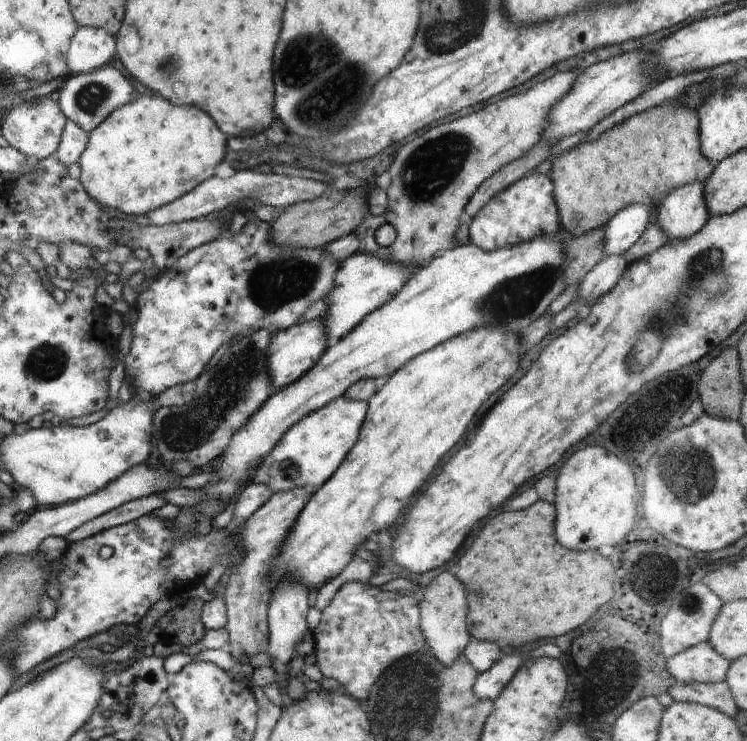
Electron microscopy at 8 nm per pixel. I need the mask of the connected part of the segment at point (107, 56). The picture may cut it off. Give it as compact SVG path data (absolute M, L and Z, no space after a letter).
M80 26L70 42L67 62L72 75L88 74L110 64L116 56L115 36L105 30Z

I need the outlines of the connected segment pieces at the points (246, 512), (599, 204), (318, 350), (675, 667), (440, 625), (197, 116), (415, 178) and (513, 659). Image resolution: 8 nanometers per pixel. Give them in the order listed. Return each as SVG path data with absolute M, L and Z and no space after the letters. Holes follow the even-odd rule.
M251 481L248 486L245 486L240 496L238 496L232 521L224 530L228 534L236 535L246 524L250 515L253 515L256 510L262 508L268 502L271 494L272 492L270 492L270 488L266 484L254 484L254 481Z
M676 101L635 114L626 122L616 124L614 128L600 134L598 140L578 143L570 150L554 156L549 177L554 186L554 200L561 226L570 237L578 238L586 232L604 227L614 214L628 208L630 204L647 207L652 204L659 205L675 188L692 182L705 183L714 167L715 164L701 151L700 124L696 109L692 110Z
M315 319L309 322L300 322L270 335L270 346L268 346L268 376L274 386L275 392L286 388L286 386L296 382L302 374L314 368L318 358L322 356L329 342L324 330L322 319Z
M708 642L666 659L668 672L680 682L719 683L726 680L731 661L718 654Z
M450 572L438 574L419 595L420 630L426 642L426 649L438 659L442 666L452 663L465 651L470 633L468 627L468 606L466 606L466 590L462 582Z
M159 94L138 95L130 104L115 108L88 138L88 144L78 159L79 181L96 202L128 216L150 214L194 190L214 176L215 168L226 154L230 139L218 125L197 106L174 106Z
M574 69L556 72L552 78L538 82L528 92L486 104L477 112L456 118L442 126L434 126L408 142L398 152L398 158L394 158L390 176L384 180L388 196L386 214L369 214L354 232L360 239L357 251L398 262L400 266L411 269L431 264L436 252L445 244L456 240L466 205L482 182L494 176L506 164L536 148L550 118L550 110L562 96L570 92L570 86L574 86L578 76L580 71ZM382 224L390 224L396 230L396 240L386 248L376 243L376 230Z
M503 654L490 670L477 675L472 686L474 694L482 700L495 701L518 668L523 665L523 661L519 654Z

